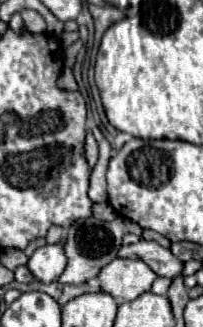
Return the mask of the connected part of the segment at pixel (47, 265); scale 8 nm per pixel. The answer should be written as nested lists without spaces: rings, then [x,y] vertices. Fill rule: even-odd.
[[[63,243],[39,247],[27,261],[29,271],[39,283],[53,283],[65,269],[67,257],[63,253]]]

